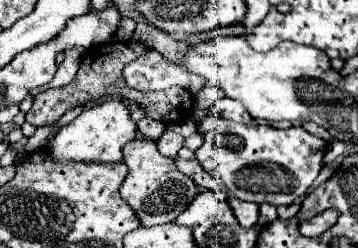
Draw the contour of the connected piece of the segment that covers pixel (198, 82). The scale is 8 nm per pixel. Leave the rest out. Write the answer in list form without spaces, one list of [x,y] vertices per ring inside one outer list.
[[[149,48],[133,63],[127,64],[123,70],[123,76],[125,76],[125,82],[129,88],[141,90],[141,92],[153,92],[153,90],[165,90],[171,86],[181,86],[181,88],[189,90],[191,94],[197,94],[205,86],[205,80],[201,76],[175,68],[153,48]]]

